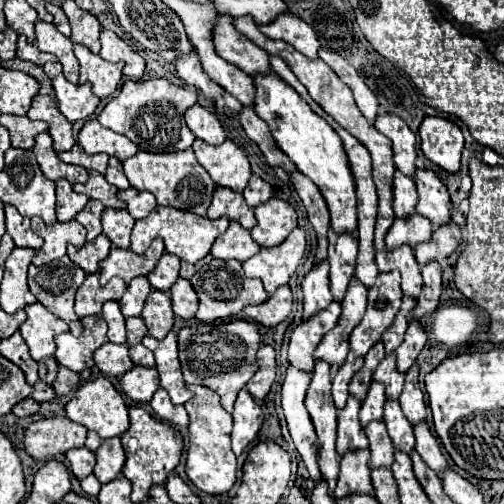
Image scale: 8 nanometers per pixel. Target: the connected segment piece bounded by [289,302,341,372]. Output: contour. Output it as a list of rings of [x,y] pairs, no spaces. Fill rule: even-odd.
[[[333,302],[323,312],[303,320],[291,334],[289,340],[289,360],[293,366],[301,368],[303,372],[313,372],[313,352],[321,338],[337,324],[341,316],[341,304]]]

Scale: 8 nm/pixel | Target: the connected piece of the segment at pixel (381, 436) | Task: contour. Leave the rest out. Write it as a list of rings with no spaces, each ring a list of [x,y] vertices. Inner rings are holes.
[[[375,420],[371,424],[365,426],[365,434],[369,438],[369,450],[371,450],[371,458],[369,464],[371,468],[389,468],[393,464],[393,444],[391,438],[387,434],[387,428],[383,424],[383,420]]]

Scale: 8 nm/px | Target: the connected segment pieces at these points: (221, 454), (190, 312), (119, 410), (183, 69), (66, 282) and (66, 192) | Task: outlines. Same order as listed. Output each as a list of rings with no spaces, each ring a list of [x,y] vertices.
[[[197,386],[195,396],[185,404],[185,410],[189,412],[189,448],[187,448],[187,464],[185,472],[187,478],[203,492],[207,494],[223,494],[229,492],[235,484],[235,466],[237,458],[231,450],[231,424],[233,418],[229,412],[225,412],[219,404],[219,394]]]
[[[179,278],[173,288],[171,288],[171,302],[173,302],[173,312],[175,316],[181,316],[185,320],[193,318],[197,312],[197,292],[193,290],[191,282],[185,278]]]
[[[103,376],[89,380],[81,388],[77,388],[73,398],[65,404],[65,412],[67,412],[69,420],[83,424],[87,430],[95,430],[101,436],[101,440],[121,436],[129,426],[129,414],[127,414],[127,404],[123,400],[123,396]]]
[[[189,52],[189,54],[183,54],[175,60],[175,68],[177,68],[177,74],[187,82],[187,84],[195,84],[205,96],[209,98],[219,98],[223,94],[223,88],[219,84],[215,84],[201,68],[201,62],[199,62],[199,56],[197,52]]]
[[[69,256],[51,260],[51,264],[45,266],[31,264],[29,268],[29,290],[43,306],[47,306],[53,314],[69,324],[73,336],[79,336],[83,332],[81,320],[73,312],[75,292],[83,284],[83,280],[85,272],[81,268],[75,268]]]
[[[57,180],[57,220],[59,222],[67,222],[73,220],[77,216],[77,212],[81,212],[87,204],[87,196],[73,192],[71,184],[67,180]]]

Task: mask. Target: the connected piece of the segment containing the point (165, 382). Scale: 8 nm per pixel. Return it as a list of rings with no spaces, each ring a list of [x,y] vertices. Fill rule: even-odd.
[[[169,332],[163,340],[155,340],[153,336],[145,336],[143,346],[147,346],[155,354],[161,386],[169,392],[173,404],[185,404],[193,396],[193,392],[185,386],[183,376],[181,376],[181,366],[177,360],[175,332]]]

